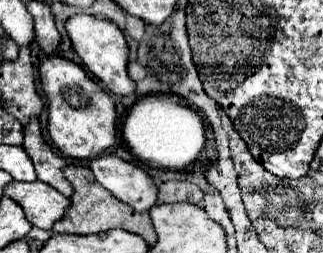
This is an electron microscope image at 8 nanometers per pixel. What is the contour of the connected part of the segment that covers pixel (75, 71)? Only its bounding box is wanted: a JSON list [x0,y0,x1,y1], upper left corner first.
[40,57,116,159]

